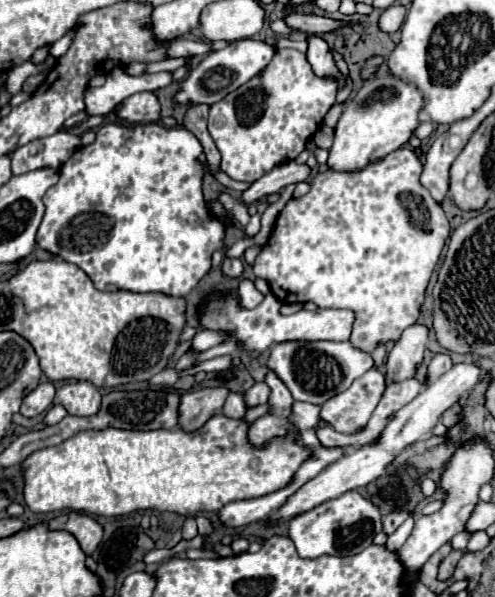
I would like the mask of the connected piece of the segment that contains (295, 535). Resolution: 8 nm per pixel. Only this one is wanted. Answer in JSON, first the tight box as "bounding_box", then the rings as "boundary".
{"bounding_box":[289,491,383,559],"boundary":[[[347,491],[341,497],[325,501],[289,521],[289,537],[293,539],[297,553],[305,559],[315,559],[319,555],[355,555],[369,547],[381,529],[383,523],[379,507],[361,497],[357,491]]]}

